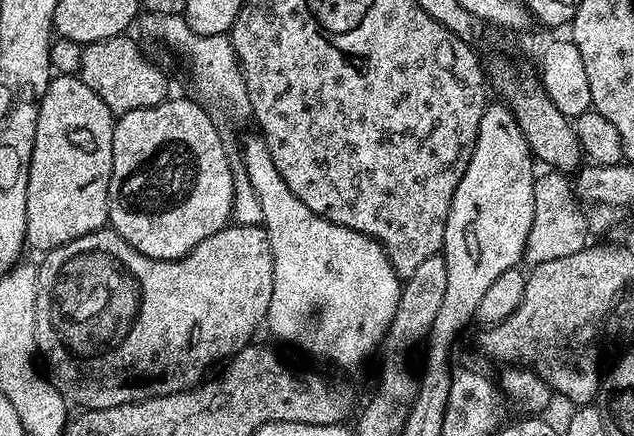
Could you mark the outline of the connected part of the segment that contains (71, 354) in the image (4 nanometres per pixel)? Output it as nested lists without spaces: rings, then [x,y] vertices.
[[[226,225],[222,231],[216,231],[211,237],[199,241],[199,245],[192,247],[181,259],[147,257],[136,251],[127,241],[123,241],[123,237],[112,229],[92,231],[83,237],[75,237],[75,241],[67,241],[67,245],[59,245],[55,249],[44,252],[42,259],[45,260],[36,264],[37,296],[33,310],[37,349],[40,358],[44,362],[45,359],[49,362],[54,375],[52,378],[70,396],[73,394],[82,403],[80,406],[85,409],[135,403],[139,399],[154,399],[157,395],[173,395],[176,391],[187,391],[198,386],[206,378],[205,370],[212,363],[225,358],[228,360],[240,352],[237,350],[256,333],[257,326],[260,323],[262,326],[266,322],[271,305],[271,293],[273,292],[271,245],[269,235],[261,225],[251,227]]]

